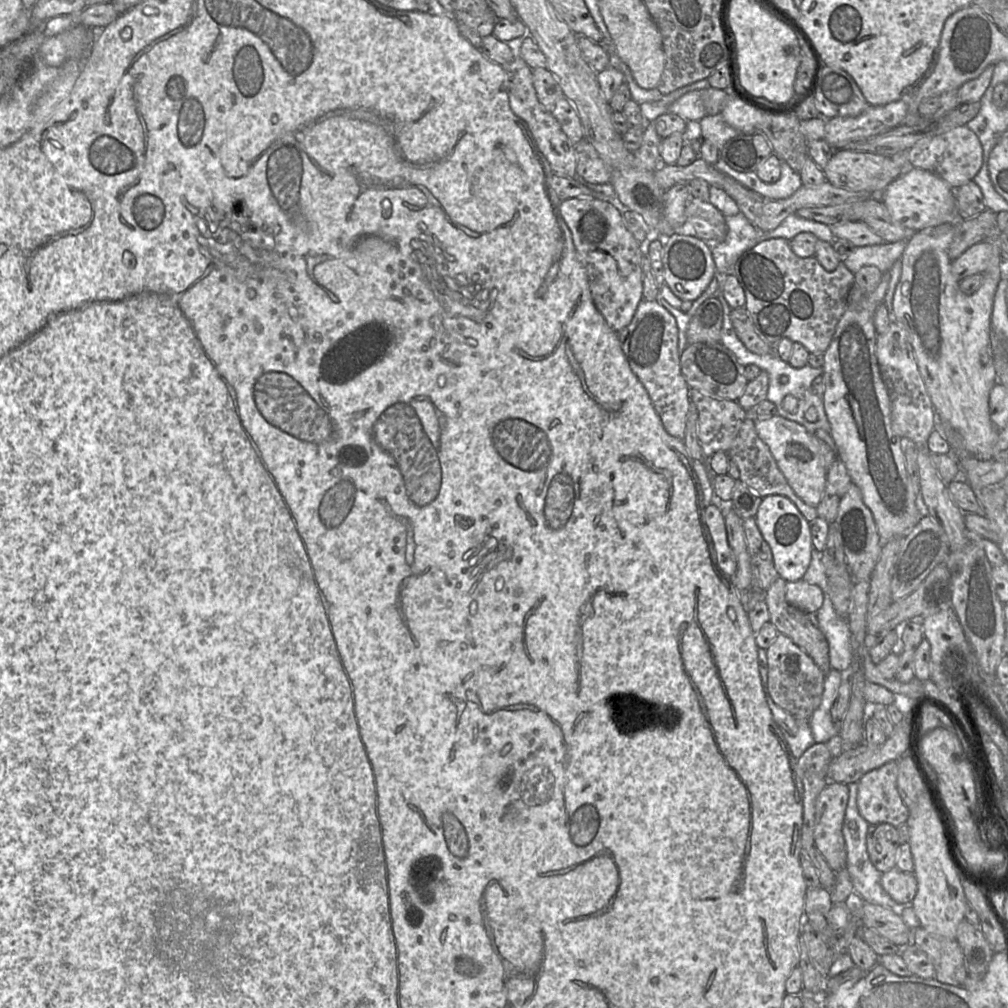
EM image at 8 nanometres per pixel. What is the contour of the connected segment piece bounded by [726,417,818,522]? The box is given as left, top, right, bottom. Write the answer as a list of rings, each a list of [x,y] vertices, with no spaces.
[[[748,417],[743,422],[730,449],[726,452],[730,461],[734,462],[739,469],[740,475],[737,481],[745,483],[753,492],[762,498],[774,494],[787,497],[796,505],[807,521],[813,521],[818,517],[816,508],[807,505],[795,494],[779,469],[768,445],[758,436],[755,429],[755,420],[756,419],[753,420],[752,417]]]

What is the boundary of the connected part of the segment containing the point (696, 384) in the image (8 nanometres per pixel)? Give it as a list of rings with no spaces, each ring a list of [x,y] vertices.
[[[721,341],[699,342],[687,346],[680,357],[681,372],[690,388],[722,400],[737,401],[745,392],[748,380],[744,375],[745,366],[740,364],[735,354],[725,347]]]

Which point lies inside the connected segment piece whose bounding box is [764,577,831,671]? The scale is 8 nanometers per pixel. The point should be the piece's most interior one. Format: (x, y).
(800, 627)

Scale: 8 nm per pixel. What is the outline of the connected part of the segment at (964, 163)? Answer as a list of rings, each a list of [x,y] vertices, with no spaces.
[[[960,126],[930,140],[923,140],[906,152],[907,165],[934,173],[946,181],[951,188],[972,181],[983,165],[983,148],[975,132]]]

